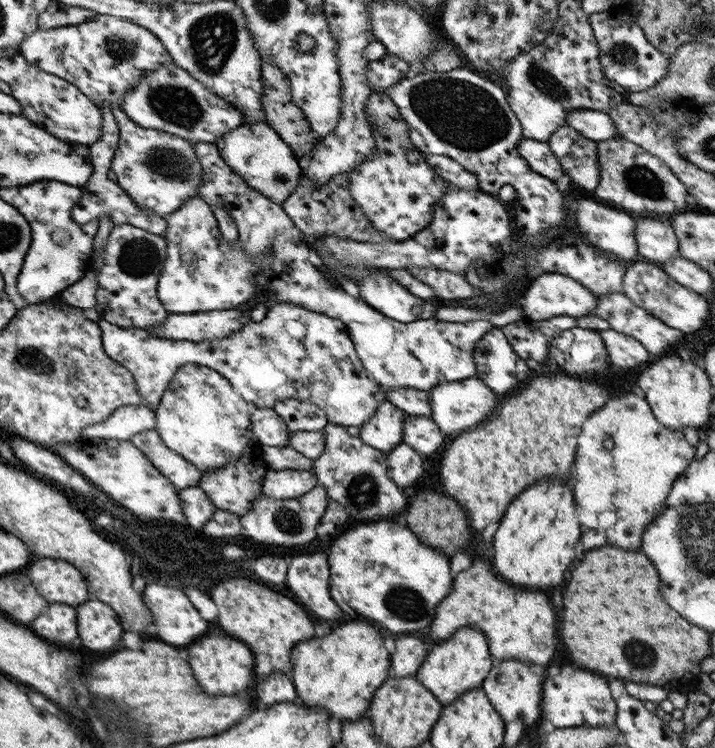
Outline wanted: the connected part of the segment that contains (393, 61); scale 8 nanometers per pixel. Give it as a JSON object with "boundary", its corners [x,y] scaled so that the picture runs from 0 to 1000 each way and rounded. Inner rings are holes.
{"boundary":[[[538,72],[527,82],[515,83],[510,90],[510,104],[517,120],[527,124],[538,120],[544,115],[550,115],[561,104],[566,104],[566,99],[572,95],[572,87],[561,78],[547,72]]]}

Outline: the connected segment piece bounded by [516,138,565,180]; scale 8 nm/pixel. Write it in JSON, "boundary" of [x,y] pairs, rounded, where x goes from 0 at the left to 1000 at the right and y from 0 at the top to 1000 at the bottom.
{"boundary":[[[729,184],[723,189],[722,202],[743,227],[761,238],[776,241],[790,234],[764,190]]]}

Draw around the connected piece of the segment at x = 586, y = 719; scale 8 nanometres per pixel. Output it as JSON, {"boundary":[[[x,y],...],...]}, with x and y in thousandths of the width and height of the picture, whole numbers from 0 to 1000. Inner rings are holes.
{"boundary":[[[787,890],[779,904],[761,904],[755,933],[757,960],[765,972],[789,975],[818,969],[829,972],[843,969],[853,972],[860,963],[860,937],[853,929],[850,908],[842,902],[832,904],[827,898],[815,898],[799,890]]]}

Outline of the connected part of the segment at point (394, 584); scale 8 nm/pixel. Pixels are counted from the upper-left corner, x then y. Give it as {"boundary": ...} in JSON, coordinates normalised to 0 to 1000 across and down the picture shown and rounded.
{"boundary":[[[527,695],[527,698],[492,698],[478,709],[460,731],[460,791],[471,807],[485,807],[497,821],[530,832],[547,845],[578,845],[600,837],[608,811],[628,794],[634,773],[628,746],[615,735],[589,727],[559,695]]]}

